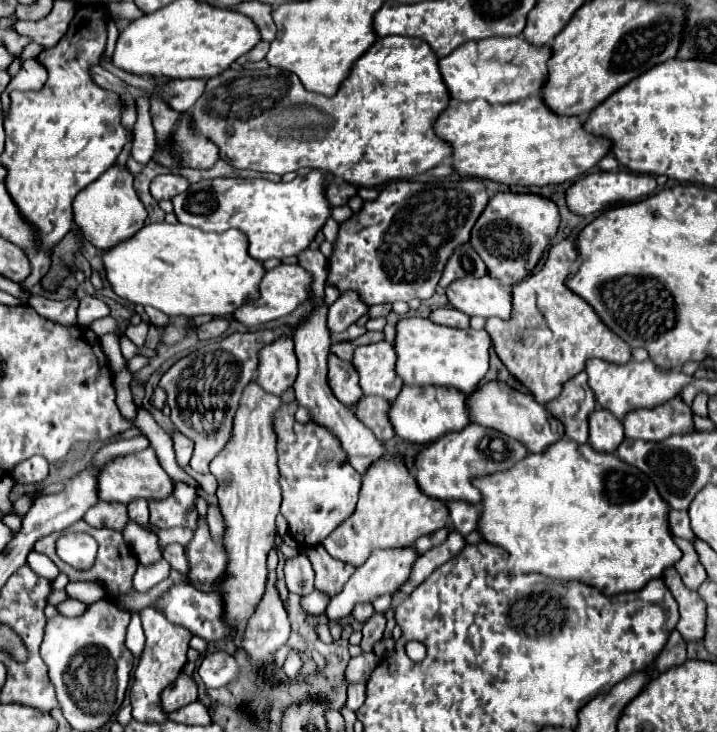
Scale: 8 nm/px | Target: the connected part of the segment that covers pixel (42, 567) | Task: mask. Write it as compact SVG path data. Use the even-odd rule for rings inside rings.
M29 552L27 564L29 564L29 568L31 568L37 576L43 576L43 578L47 578L47 580L53 580L55 576L59 576L59 568L57 568L47 556L43 556L43 554L39 554L39 552Z

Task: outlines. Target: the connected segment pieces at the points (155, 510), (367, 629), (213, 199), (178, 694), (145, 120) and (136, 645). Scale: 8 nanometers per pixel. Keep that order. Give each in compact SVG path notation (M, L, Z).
M175 482L173 492L163 500L149 500L149 522L159 528L191 528L197 524L195 488L185 482Z
M373 614L371 620L367 620L363 624L363 640L361 640L361 648L363 652L371 652L373 644L379 642L383 638L383 630L385 630L385 616L383 614Z
M311 170L307 176L297 176L291 182L259 178L249 186L239 186L233 178L201 180L171 200L173 212L181 224L205 232L225 232L227 228L241 230L249 238L249 254L259 262L297 256L309 248L313 236L331 216L331 206L325 198L325 174L323 170Z
M181 674L179 680L161 692L161 708L165 714L175 712L197 700L197 684L193 678Z
M137 100L137 124L135 124L135 140L133 140L133 158L139 164L147 164L157 148L155 130L151 126L149 116L149 100Z
M133 612L133 614L131 614L131 624L129 624L129 628L127 628L125 646L131 648L131 652L133 652L135 658L139 658L141 652L143 652L143 644L145 644L145 636L143 636L141 620L139 620L139 614Z

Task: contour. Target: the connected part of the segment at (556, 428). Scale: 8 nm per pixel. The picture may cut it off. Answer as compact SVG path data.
M489 382L475 394L471 394L471 422L483 424L487 428L495 428L507 436L513 436L521 444L527 446L529 452L541 452L549 444L563 438L565 428L559 420L555 420L541 404L535 404L531 394L517 392L503 382Z

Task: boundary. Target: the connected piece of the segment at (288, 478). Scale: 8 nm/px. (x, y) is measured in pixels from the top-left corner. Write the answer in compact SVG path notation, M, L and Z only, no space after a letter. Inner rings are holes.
M299 402L279 406L273 418L273 428L277 434L277 454L281 470L281 514L289 524L289 534L299 546L317 546L325 540L343 520L355 512L357 494L361 488L361 474L347 462L347 454L341 448L339 438L315 422L299 424L295 420L295 410Z

